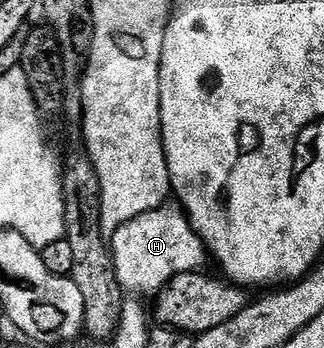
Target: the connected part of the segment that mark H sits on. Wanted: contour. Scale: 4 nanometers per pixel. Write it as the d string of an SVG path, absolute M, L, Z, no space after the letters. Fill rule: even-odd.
M161 206L118 226L110 236L116 281L125 293L151 297L178 274L203 269L206 249L179 206Z

